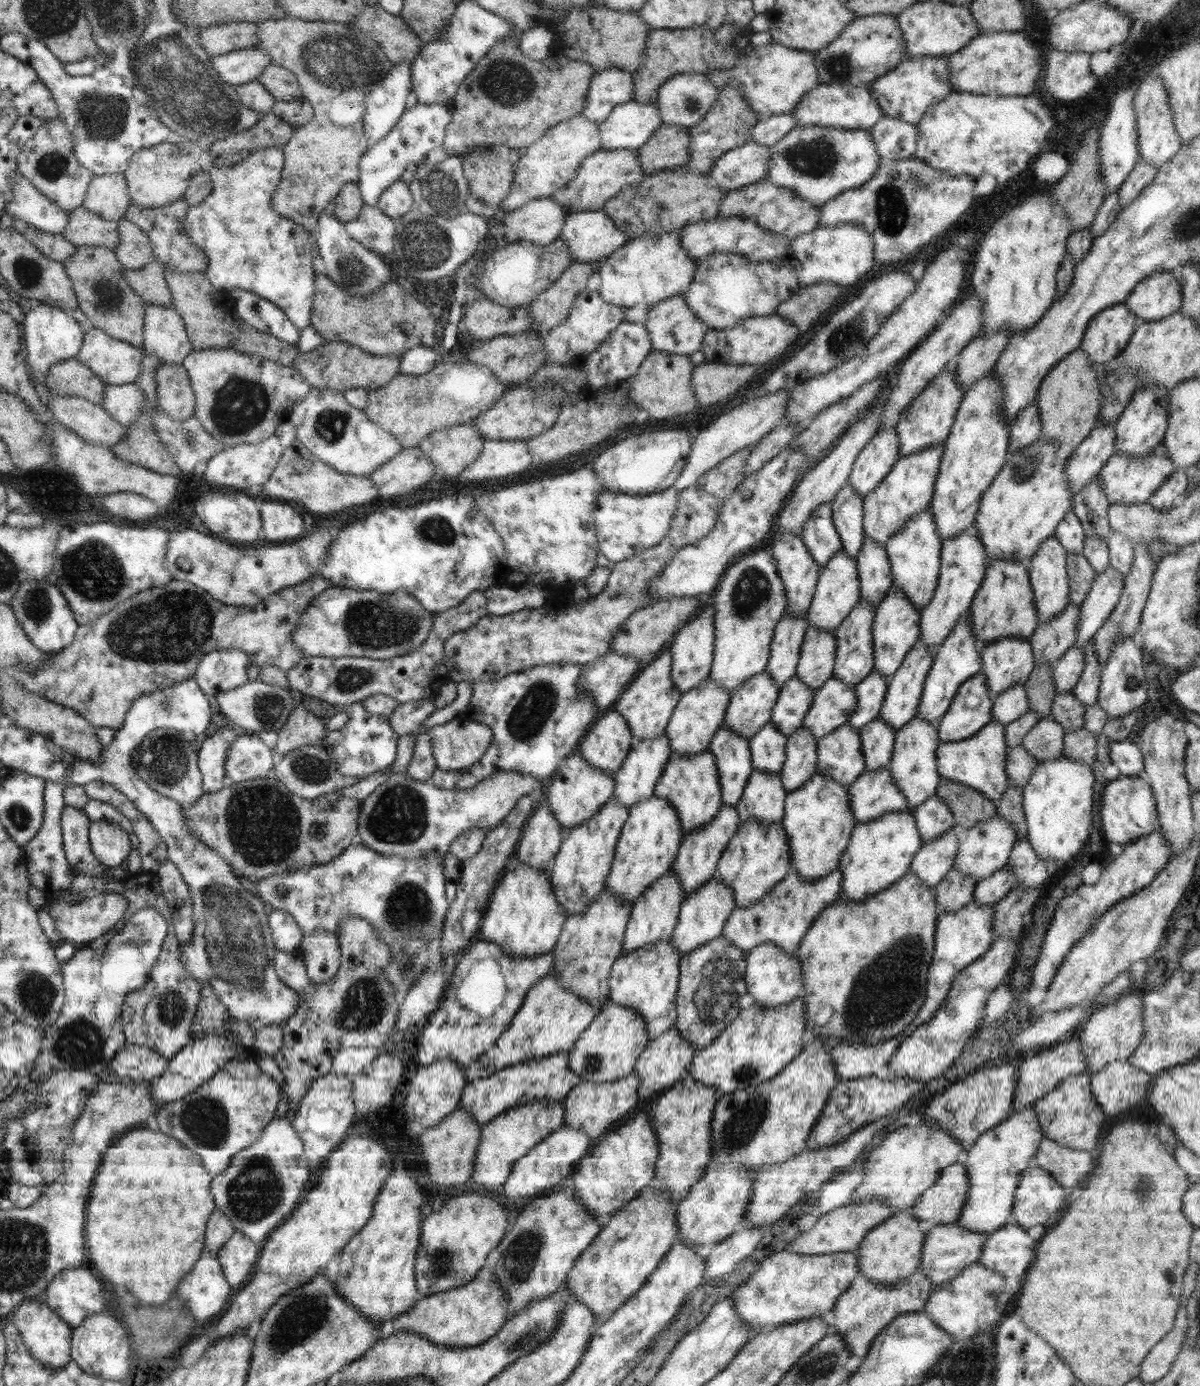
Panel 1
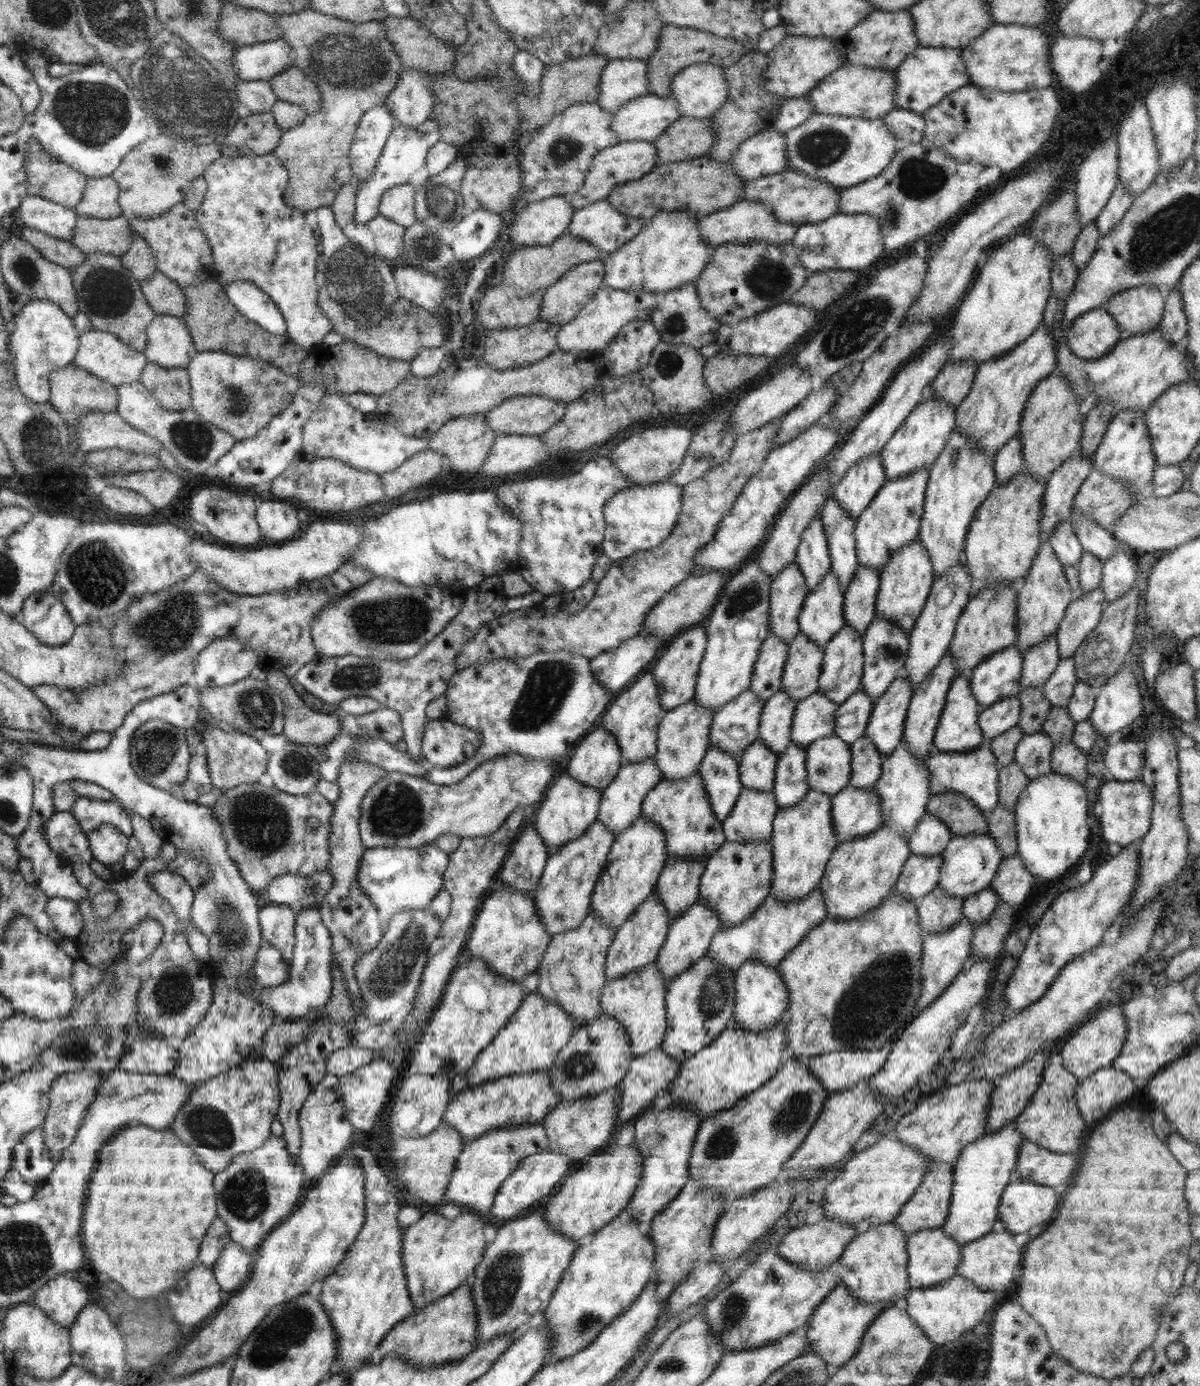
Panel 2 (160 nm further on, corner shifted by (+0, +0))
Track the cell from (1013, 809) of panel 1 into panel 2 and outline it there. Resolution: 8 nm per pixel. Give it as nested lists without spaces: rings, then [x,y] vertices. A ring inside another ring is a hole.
[[[999,804],[987,816],[987,834],[999,845],[1003,858],[1017,854],[1018,833],[1013,810]]]

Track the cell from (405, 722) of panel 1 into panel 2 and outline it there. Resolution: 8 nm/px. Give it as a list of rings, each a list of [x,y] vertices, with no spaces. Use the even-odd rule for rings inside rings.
[[[387,707],[361,715],[339,712],[339,721],[342,731],[352,735],[365,734],[372,738],[383,738],[392,746],[403,739],[400,715],[397,710]]]

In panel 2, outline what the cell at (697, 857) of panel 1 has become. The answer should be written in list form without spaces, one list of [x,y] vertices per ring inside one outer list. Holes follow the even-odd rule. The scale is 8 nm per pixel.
[[[710,856],[704,858],[670,858],[664,863],[664,868],[661,870],[654,891],[666,907],[671,921],[674,921],[680,913],[699,900],[700,877],[709,858]]]

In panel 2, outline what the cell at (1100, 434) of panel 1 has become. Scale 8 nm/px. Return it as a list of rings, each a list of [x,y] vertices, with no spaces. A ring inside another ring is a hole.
[[[1080,452],[1066,460],[1047,478],[1039,518],[1041,542],[1049,540],[1049,532],[1070,518],[1078,489],[1094,468],[1093,456],[1085,456]]]

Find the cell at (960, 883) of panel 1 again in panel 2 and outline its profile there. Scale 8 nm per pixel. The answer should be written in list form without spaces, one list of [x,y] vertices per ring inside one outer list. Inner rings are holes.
[[[936,885],[928,894],[914,899],[918,924],[926,932],[942,932],[954,926],[962,917],[964,898],[950,896],[945,888]]]

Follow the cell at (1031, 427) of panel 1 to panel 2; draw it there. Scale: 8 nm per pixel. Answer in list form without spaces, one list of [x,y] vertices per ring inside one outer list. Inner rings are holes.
[[[1017,436],[1002,445],[993,456],[996,484],[1006,484],[1011,478],[1024,471],[1022,443]]]

